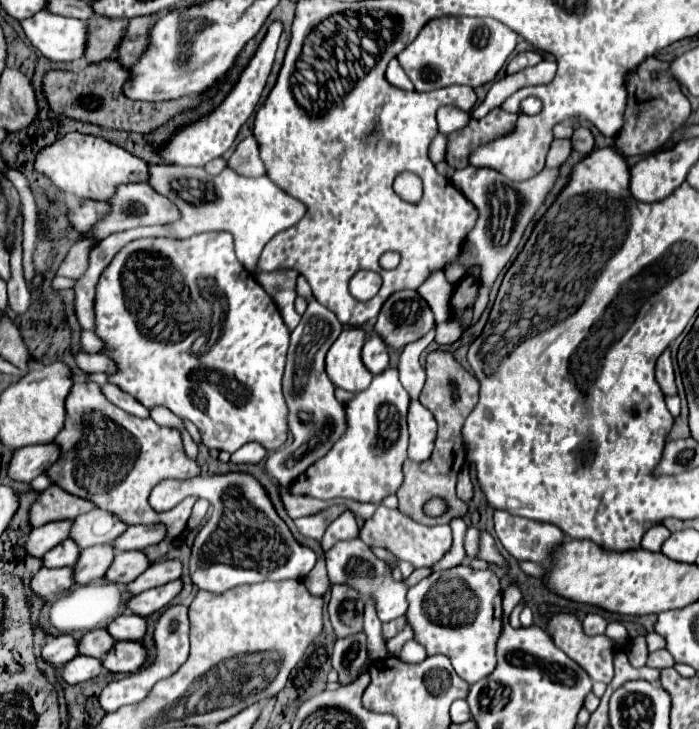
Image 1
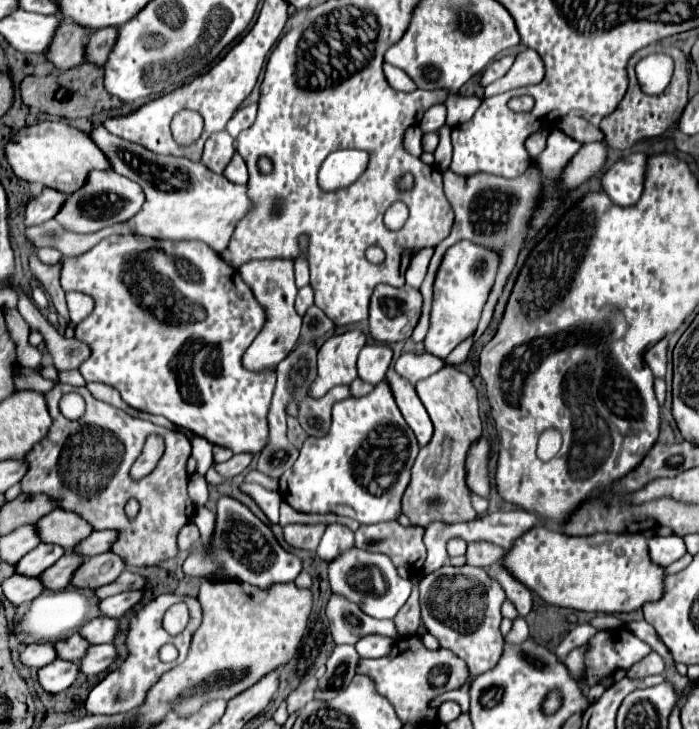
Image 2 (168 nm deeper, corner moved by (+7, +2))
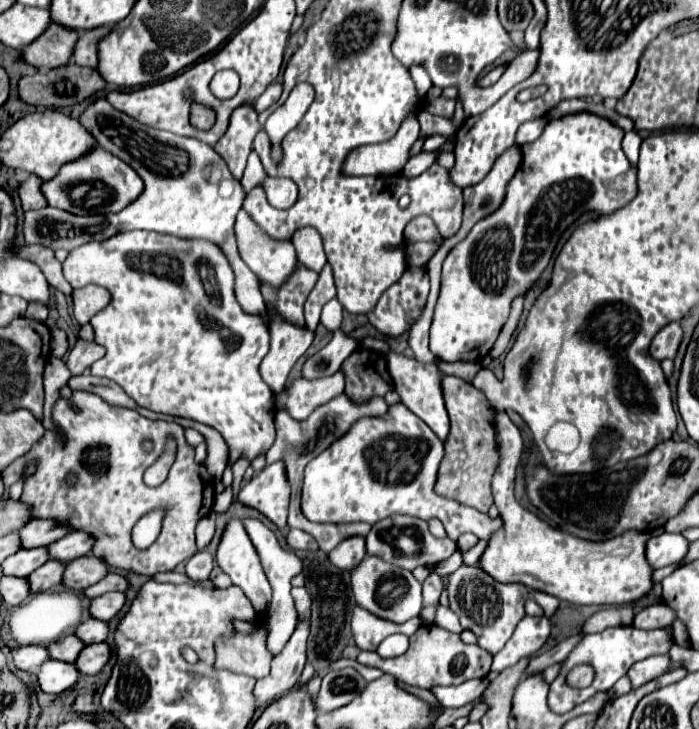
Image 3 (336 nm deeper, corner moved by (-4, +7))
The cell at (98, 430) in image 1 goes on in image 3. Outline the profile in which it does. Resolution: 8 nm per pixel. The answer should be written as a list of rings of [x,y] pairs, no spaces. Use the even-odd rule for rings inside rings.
[[[74,391],[70,399],[60,397],[56,401],[56,405],[52,407],[52,423],[54,423],[54,429],[48,429],[44,433],[44,437],[24,457],[12,461],[12,465],[8,465],[8,469],[2,471],[4,483],[12,485],[24,477],[24,469],[28,463],[36,463],[36,471],[28,479],[24,479],[24,493],[20,497],[24,503],[34,505],[32,517],[42,517],[42,519],[50,517],[50,519],[72,523],[74,529],[94,535],[96,543],[94,543],[92,555],[100,555],[112,567],[130,569],[130,571],[136,571],[142,575],[156,575],[160,571],[172,571],[178,563],[190,559],[196,551],[204,549],[212,541],[214,519],[216,519],[216,515],[210,513],[212,503],[214,503],[214,487],[212,487],[206,467],[194,461],[194,447],[186,443],[184,427],[180,427],[178,423],[172,423],[172,421],[146,419],[146,417],[138,415],[134,409],[114,407],[114,405],[106,403],[102,397],[96,397],[94,393],[86,393],[86,391]],[[74,405],[80,407],[80,411],[74,411],[72,409]],[[168,433],[174,433],[174,437],[178,441],[176,461],[174,461],[174,467],[170,469],[168,479],[162,485],[152,489],[152,487],[144,485],[142,473],[160,455],[160,449],[162,449]],[[146,441],[152,443],[152,451],[144,449]],[[70,475],[76,477],[74,485],[68,485],[68,481],[66,481]],[[154,509],[164,509],[162,533],[146,551],[136,551],[130,541],[130,531],[140,517],[144,517],[148,511],[154,511]],[[194,527],[196,527],[196,541],[194,541]],[[196,545],[198,545],[198,549],[196,549]]]

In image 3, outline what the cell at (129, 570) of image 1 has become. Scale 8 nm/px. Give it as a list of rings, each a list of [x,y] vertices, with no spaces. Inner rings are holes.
[[[86,555],[86,557],[74,559],[68,563],[62,583],[68,589],[82,591],[82,589],[88,589],[90,585],[94,585],[96,581],[102,581],[106,573],[108,573],[108,565],[104,563],[104,559]]]

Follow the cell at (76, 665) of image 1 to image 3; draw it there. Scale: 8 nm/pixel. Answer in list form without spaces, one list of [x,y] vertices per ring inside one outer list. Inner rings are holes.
[[[48,659],[38,673],[38,683],[44,693],[62,693],[76,683],[78,675],[80,673],[74,663]]]

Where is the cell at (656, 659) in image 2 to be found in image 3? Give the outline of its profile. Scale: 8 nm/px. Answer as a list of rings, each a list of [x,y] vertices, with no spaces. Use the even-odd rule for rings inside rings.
[[[654,655],[654,657],[648,657],[644,661],[634,663],[628,671],[632,687],[640,687],[640,685],[664,675],[668,671],[670,663],[672,663],[670,655]]]

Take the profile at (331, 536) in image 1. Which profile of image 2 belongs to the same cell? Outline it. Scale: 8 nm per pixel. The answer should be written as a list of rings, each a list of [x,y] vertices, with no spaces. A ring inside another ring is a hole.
[[[331,524],[327,526],[321,544],[317,548],[317,554],[325,562],[333,562],[337,554],[343,554],[345,550],[353,548],[353,532],[341,524]]]

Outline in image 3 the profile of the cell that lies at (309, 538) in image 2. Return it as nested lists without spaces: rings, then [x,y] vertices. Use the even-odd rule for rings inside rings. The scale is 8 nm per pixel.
[[[290,529],[286,539],[288,539],[288,545],[292,549],[308,549],[308,551],[316,551],[318,549],[318,543],[308,533],[304,533],[300,529]]]

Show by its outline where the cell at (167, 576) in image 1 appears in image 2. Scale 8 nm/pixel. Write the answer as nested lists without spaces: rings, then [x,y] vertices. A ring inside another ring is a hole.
[[[123,572],[115,582],[97,588],[97,590],[95,590],[95,596],[97,596],[99,600],[103,600],[103,598],[115,596],[115,594],[119,594],[119,592],[141,590],[143,586],[145,586],[145,578],[141,578],[139,574],[133,574],[133,572]]]

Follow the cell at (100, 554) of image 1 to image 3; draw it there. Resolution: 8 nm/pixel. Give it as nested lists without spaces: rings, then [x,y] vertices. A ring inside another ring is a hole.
[[[46,561],[40,569],[36,569],[32,575],[28,575],[32,593],[40,593],[40,591],[48,591],[52,587],[62,585],[62,577],[64,577],[64,569],[66,565],[60,561]]]

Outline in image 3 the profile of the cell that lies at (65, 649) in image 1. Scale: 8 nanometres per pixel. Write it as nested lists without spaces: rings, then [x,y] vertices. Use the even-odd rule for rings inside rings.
[[[24,645],[14,651],[14,663],[24,671],[38,671],[48,659],[48,649],[44,645]]]

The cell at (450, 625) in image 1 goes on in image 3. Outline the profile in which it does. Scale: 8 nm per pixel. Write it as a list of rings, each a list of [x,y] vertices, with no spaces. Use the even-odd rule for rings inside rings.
[[[462,565],[448,575],[446,593],[450,611],[458,615],[460,625],[472,631],[478,639],[478,645],[490,655],[494,655],[506,645],[520,617],[524,617],[524,601],[528,597],[528,587],[522,583],[500,583],[478,565]]]

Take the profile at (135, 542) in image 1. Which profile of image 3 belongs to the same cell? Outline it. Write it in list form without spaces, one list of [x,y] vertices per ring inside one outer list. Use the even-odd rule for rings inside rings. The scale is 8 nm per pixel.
[[[72,531],[68,533],[66,537],[62,537],[60,541],[52,543],[48,549],[50,549],[50,559],[56,559],[56,561],[62,561],[62,563],[70,563],[78,557],[84,557],[92,551],[92,541],[94,537],[84,533],[84,531]]]

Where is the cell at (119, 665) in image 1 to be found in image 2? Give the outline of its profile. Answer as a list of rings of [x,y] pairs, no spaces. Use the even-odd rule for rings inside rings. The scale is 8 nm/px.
[[[99,644],[99,646],[89,646],[85,652],[85,658],[81,658],[79,666],[83,674],[101,674],[115,662],[115,646],[113,644]]]

